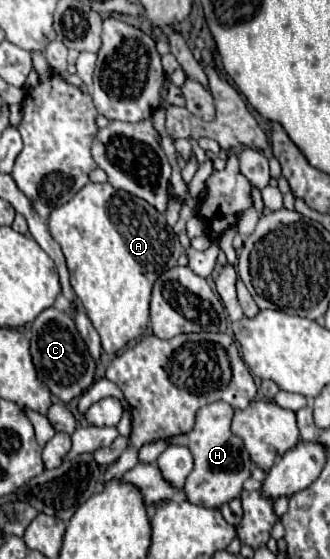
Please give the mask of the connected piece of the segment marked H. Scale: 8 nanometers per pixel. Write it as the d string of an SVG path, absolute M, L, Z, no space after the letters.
M209 403L197 411L195 427L191 432L167 439L169 445L187 447L195 459L195 467L183 487L187 499L195 505L219 509L223 503L239 497L243 491L243 483L251 477L251 457L243 447L243 439L239 439L231 431L233 415L235 409L227 403Z

